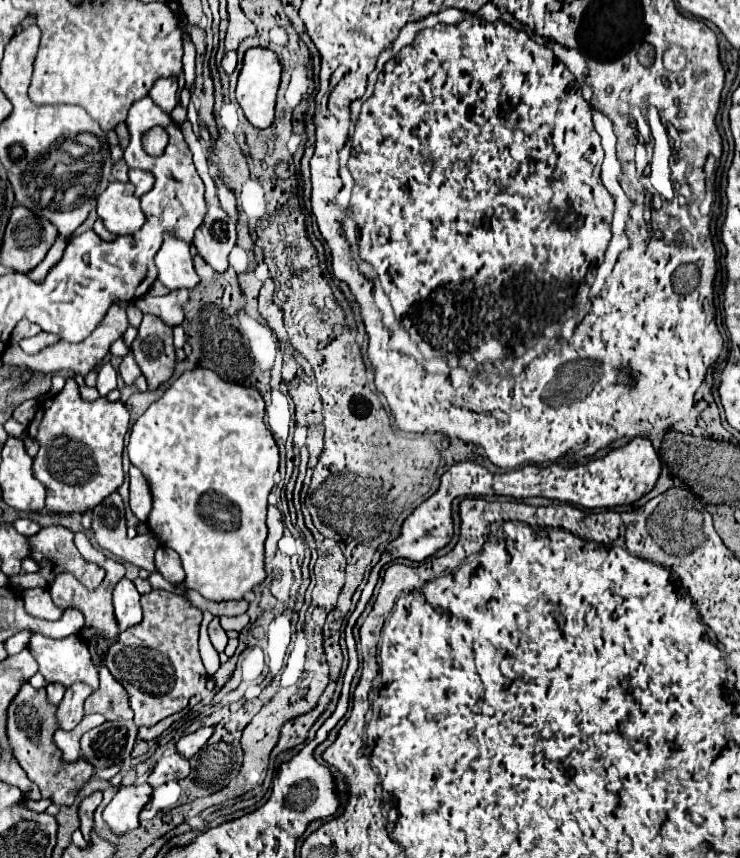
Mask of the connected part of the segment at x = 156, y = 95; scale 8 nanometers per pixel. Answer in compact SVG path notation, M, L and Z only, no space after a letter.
M162 78L154 84L154 88L150 90L150 98L166 112L170 114L176 106L176 90L178 90L178 82L172 78Z

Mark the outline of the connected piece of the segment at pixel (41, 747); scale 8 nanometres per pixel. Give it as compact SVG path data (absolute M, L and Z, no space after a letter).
M28 682L20 686L18 694L10 702L6 716L8 716L8 740L14 758L26 770L28 778L36 782L42 790L42 798L50 798L56 806L70 806L74 802L76 792L92 778L94 768L88 762L68 764L68 768L60 768L60 752L52 744L52 734L56 732L56 706L48 704L44 688L32 688Z

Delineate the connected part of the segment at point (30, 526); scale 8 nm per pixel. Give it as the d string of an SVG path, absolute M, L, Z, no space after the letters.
M16 520L14 528L16 528L18 534L24 534L24 536L32 536L32 534L36 534L40 530L40 526L36 522L32 522L32 520Z

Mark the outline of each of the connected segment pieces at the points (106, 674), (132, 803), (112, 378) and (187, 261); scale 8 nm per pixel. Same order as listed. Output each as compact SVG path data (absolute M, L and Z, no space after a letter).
M100 666L100 688L92 692L85 701L86 714L102 714L106 720L132 720L132 708L128 702L128 694L114 680L106 666Z
M148 784L142 786L122 786L112 802L104 808L104 822L116 836L122 836L130 830L138 828L138 814L144 804L150 800L152 788Z
M102 364L100 372L98 372L98 384L96 384L98 392L102 396L106 396L110 390L118 388L118 372L112 368L112 364Z
M164 232L164 242L156 254L156 268L158 280L168 290L194 288L200 282L192 266L190 244L172 232Z

